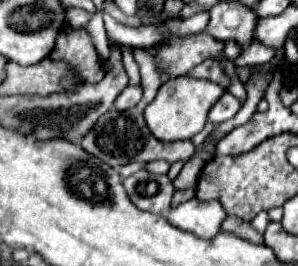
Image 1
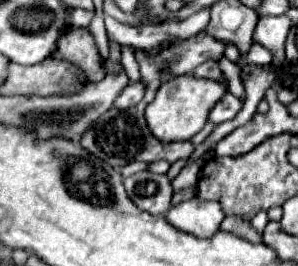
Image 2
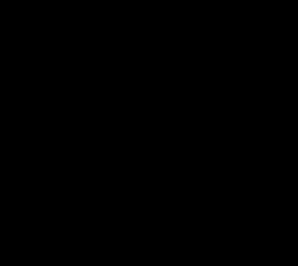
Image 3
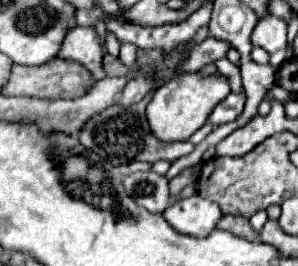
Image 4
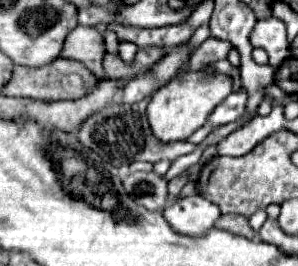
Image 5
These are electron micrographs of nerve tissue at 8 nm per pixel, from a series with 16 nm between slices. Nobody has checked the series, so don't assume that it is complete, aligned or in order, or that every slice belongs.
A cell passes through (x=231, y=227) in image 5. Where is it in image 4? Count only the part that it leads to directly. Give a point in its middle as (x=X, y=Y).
(x=234, y=224)

